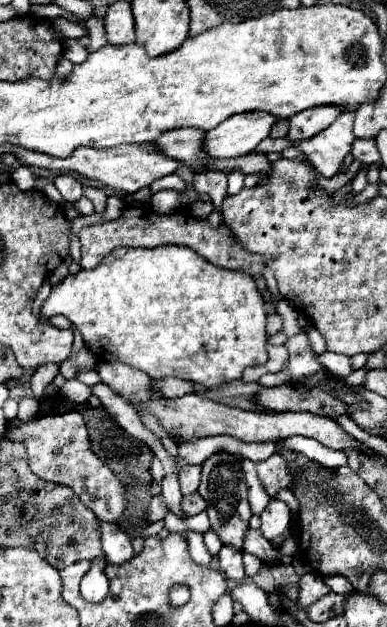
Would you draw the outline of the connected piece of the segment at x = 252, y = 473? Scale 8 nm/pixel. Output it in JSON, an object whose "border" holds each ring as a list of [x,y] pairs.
{"border":[[[245,459],[243,463],[243,471],[245,471],[245,483],[249,487],[249,503],[251,503],[251,511],[255,515],[261,515],[261,511],[267,507],[267,503],[271,501],[271,497],[265,493],[265,487],[261,485],[257,471],[255,471],[255,463]]]}

